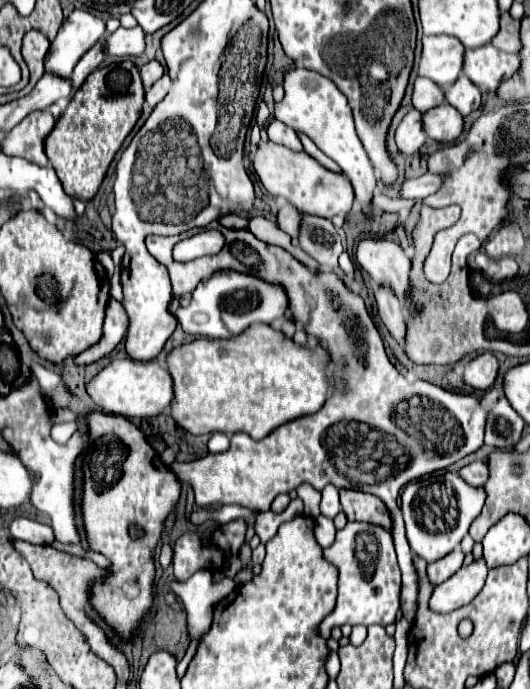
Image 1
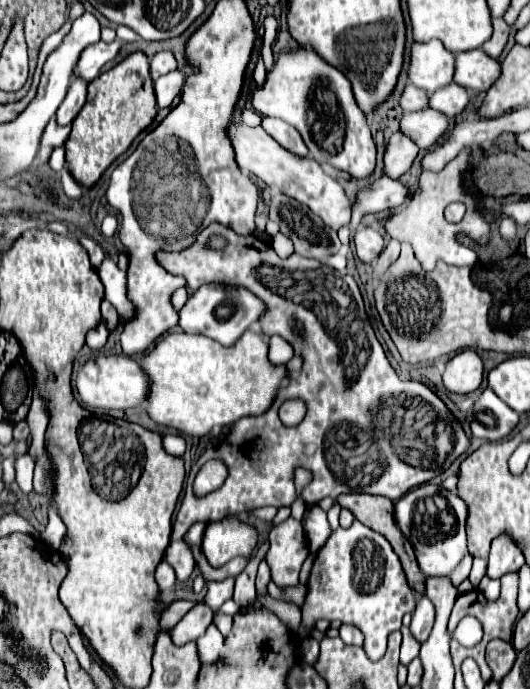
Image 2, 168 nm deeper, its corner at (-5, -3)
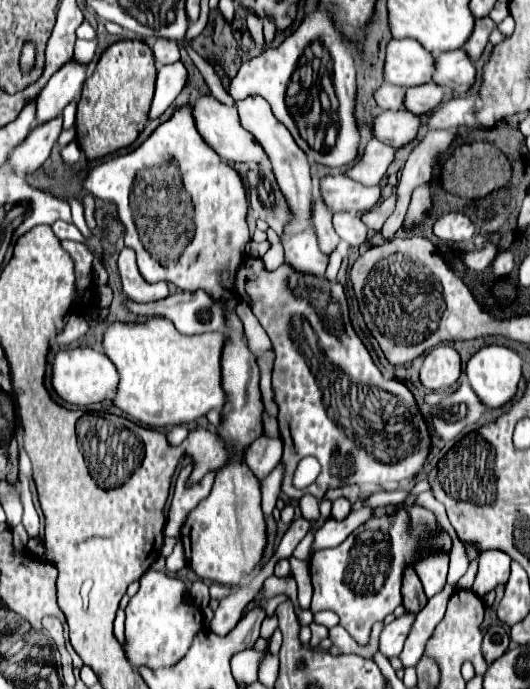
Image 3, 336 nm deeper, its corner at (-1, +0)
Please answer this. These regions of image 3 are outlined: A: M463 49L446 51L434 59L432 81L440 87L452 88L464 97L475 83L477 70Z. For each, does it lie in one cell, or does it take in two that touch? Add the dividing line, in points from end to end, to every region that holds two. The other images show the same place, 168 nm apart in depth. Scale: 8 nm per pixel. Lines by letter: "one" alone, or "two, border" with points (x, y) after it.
A: one

